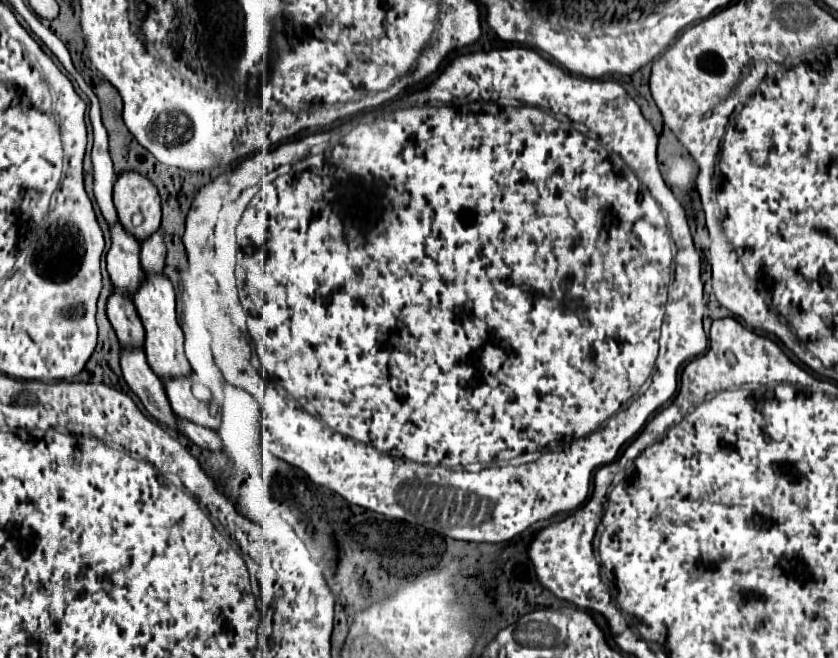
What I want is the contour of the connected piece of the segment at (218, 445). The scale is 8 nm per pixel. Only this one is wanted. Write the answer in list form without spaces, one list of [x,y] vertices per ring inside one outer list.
[[[178,418],[178,426],[180,426],[182,434],[188,436],[200,448],[206,448],[210,452],[222,452],[224,450],[224,444],[222,444],[222,438],[218,436],[218,432],[208,430],[208,428],[202,428],[202,426],[192,424],[192,422],[186,422],[182,418]]]

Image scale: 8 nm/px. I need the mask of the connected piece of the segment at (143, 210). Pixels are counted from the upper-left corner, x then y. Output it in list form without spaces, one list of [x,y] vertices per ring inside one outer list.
[[[124,172],[114,184],[114,206],[124,230],[144,242],[160,228],[160,196],[156,186],[136,174]]]

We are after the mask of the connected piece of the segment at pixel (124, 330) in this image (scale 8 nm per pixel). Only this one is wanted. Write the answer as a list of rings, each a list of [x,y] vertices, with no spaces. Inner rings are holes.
[[[112,292],[112,296],[108,298],[108,318],[122,348],[144,346],[144,328],[130,298],[126,298],[124,294]]]

